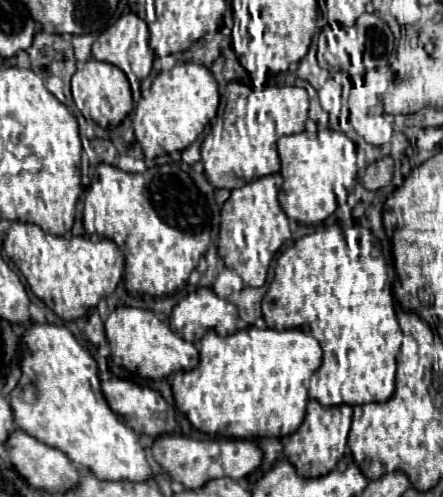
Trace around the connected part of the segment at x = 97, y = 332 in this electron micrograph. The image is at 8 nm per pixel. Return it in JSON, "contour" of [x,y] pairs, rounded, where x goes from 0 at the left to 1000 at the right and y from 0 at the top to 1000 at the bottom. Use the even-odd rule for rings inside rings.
{"contour":[[[203,622],[203,630],[199,630],[190,674],[208,694],[235,694],[239,690],[239,682],[235,682],[235,650],[230,650],[217,622]]]}

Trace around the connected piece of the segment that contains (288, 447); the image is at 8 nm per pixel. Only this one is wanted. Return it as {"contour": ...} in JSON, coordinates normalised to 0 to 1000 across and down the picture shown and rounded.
{"contour":[[[695,807],[695,827],[677,863],[637,883],[646,924],[668,940],[668,952],[686,964],[722,960],[758,944],[763,928],[777,920],[781,883],[795,851],[795,819],[763,815],[763,819],[727,819],[718,807]]]}

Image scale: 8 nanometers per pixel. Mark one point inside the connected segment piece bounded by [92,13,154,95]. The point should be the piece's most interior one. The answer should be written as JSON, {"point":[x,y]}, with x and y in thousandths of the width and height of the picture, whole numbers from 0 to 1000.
{"point":[282,89]}

